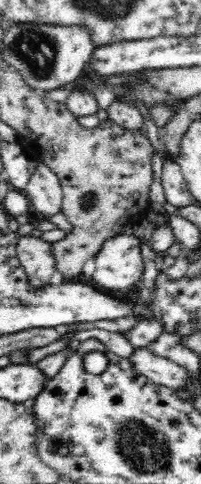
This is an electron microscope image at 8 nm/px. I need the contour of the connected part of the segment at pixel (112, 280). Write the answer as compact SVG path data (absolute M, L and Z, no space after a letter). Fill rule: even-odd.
M117 234L102 244L95 255L95 270L89 280L110 293L126 293L126 287L141 282L144 273L141 240L136 235Z

